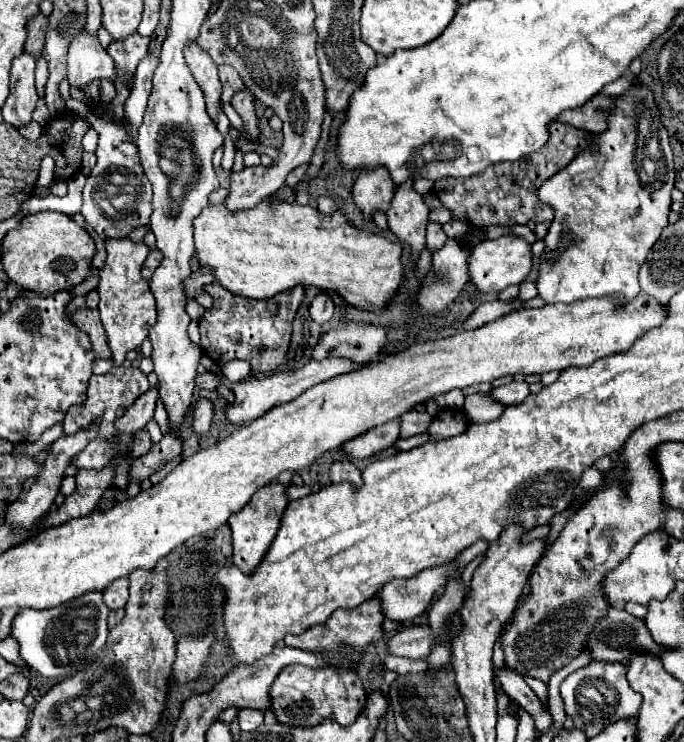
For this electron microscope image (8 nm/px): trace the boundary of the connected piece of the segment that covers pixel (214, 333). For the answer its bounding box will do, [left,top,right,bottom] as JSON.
[199,282,305,374]

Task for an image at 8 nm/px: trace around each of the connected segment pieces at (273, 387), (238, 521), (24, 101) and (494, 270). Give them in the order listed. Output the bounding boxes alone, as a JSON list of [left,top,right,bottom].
[[225,358,359,426],[229,484,287,574],[1,52,39,128],[467,236,531,292]]

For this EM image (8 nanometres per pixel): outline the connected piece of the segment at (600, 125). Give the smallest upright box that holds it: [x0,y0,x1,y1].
[557,94,613,132]

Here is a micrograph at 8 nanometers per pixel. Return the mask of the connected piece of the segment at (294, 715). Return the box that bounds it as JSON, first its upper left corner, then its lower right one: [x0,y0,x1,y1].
[271,664,365,726]

